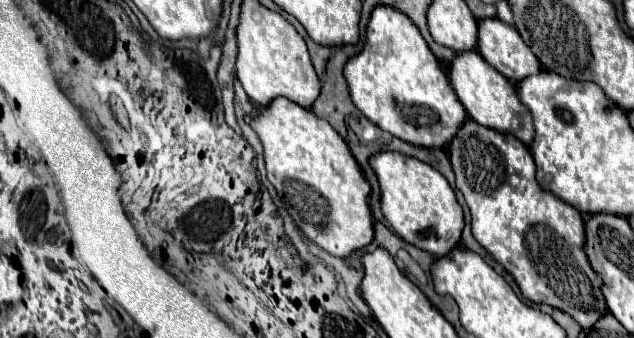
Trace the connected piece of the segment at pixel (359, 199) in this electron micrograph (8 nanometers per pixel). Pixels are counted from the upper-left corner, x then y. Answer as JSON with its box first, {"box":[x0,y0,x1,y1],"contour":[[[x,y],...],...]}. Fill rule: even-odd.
{"box":[248,97,374,259],"contour":[[[276,97],[268,107],[260,109],[256,117],[248,117],[248,123],[258,133],[264,145],[266,177],[286,203],[286,209],[298,229],[312,243],[316,243],[334,257],[348,259],[352,251],[366,247],[374,237],[374,223],[368,205],[370,183],[364,179],[360,165],[352,157],[344,139],[340,139],[338,131],[328,121],[316,117],[310,109],[304,109],[286,97]]]}

